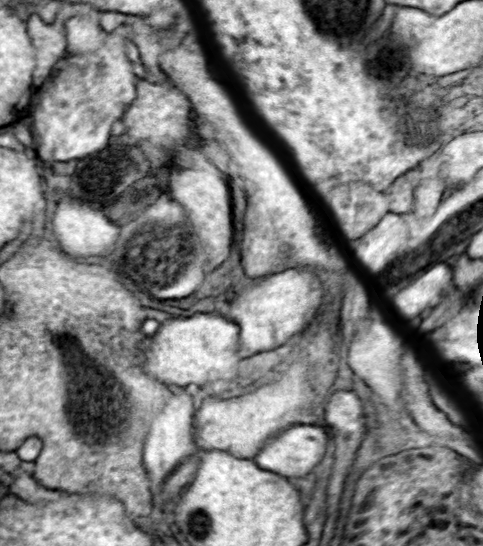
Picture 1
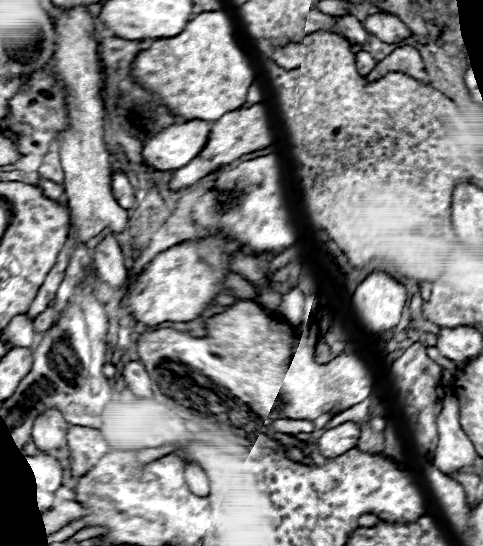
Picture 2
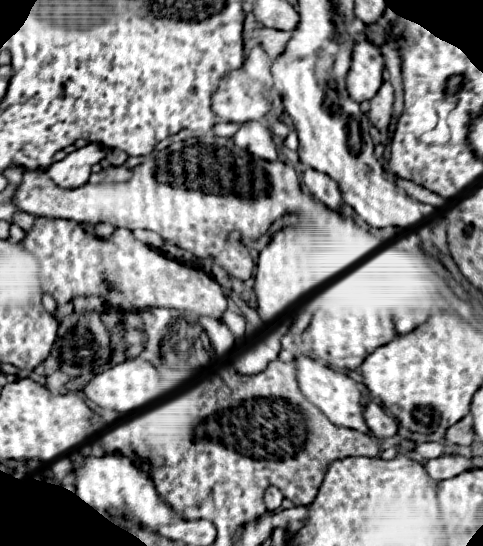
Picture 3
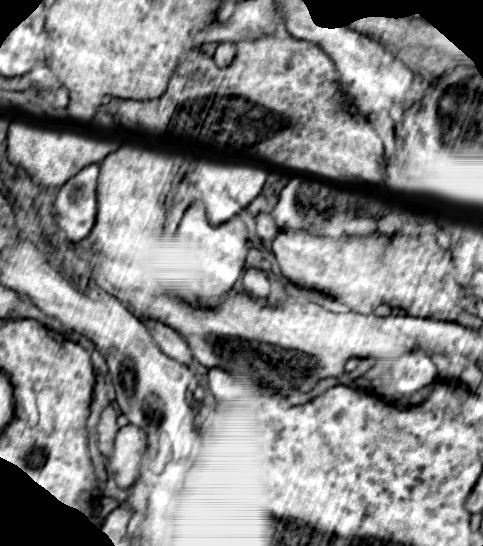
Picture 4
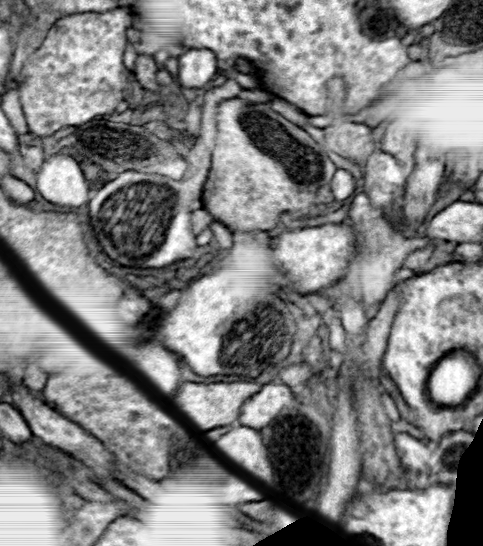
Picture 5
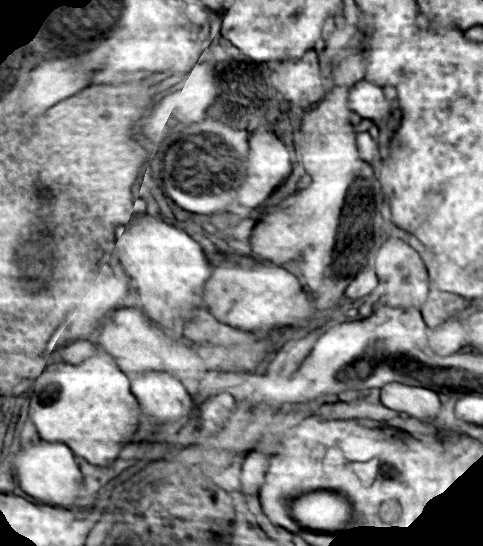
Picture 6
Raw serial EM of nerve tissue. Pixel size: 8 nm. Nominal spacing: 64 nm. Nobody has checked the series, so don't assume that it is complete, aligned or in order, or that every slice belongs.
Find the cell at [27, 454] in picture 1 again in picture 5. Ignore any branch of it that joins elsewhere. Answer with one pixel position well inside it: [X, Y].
[35, 378]

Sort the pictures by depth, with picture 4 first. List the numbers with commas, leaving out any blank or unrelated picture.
4, 3, 1, 6, 2, 5

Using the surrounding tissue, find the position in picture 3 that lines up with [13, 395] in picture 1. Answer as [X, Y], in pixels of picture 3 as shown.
[222, 496]

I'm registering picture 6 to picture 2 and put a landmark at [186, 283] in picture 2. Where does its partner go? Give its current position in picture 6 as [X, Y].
[264, 297]

